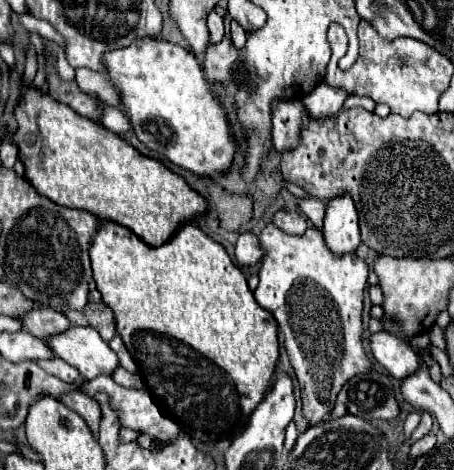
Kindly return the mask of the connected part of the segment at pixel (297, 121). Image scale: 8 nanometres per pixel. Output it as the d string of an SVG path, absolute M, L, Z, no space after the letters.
M299 98L273 104L273 146L279 154L297 148L305 122L305 106Z

